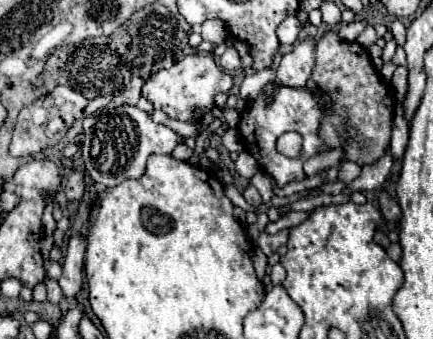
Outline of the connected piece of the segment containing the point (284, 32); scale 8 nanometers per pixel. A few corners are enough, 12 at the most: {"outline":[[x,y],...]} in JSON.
{"outline":[[297,16],[285,18],[277,26],[281,44],[291,44],[303,26]]}

